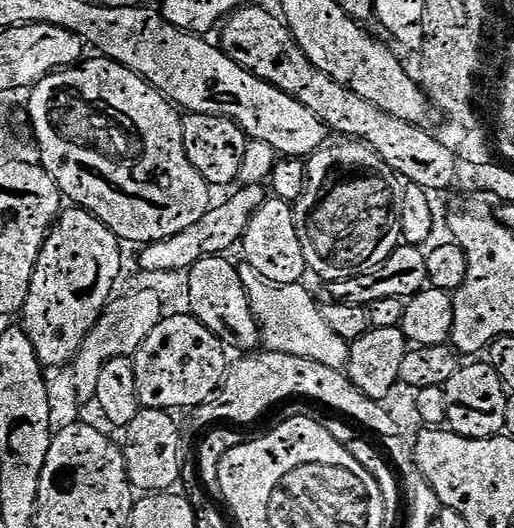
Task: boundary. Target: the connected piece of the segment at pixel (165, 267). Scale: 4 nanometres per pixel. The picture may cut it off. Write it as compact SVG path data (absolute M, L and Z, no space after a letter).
M252 184L252 194L233 193L233 198L225 206L218 207L219 205L217 205L215 208L209 209L208 215L198 224L186 228L186 232L175 234L174 237L161 242L147 243L148 258L141 260L141 268L149 270L152 274L168 274L171 270L188 272L198 261L228 252L224 250L230 249L236 241L237 245L245 237L244 229L253 225L254 218L248 214L248 206L252 206L252 202L256 202L256 198L266 198L266 190L263 185Z

